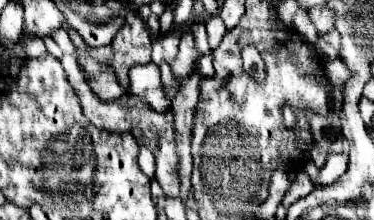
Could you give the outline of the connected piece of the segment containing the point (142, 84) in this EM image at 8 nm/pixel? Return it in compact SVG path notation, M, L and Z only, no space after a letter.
M154 62L144 66L132 66L128 78L130 78L130 94L136 94L142 102L148 102L154 110L162 112L170 108L170 100L162 92L160 68Z

